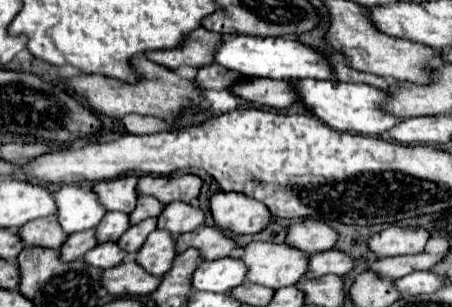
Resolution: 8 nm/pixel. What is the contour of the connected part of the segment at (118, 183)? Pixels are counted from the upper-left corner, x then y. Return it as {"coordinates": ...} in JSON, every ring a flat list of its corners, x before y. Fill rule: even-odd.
{"coordinates":[[134,175,94,183,92,191,96,193,98,201,104,205,106,211,132,213,132,209,136,207,138,193,136,193,136,177]]}

